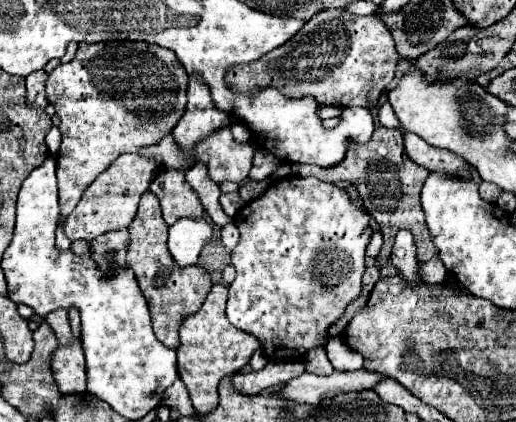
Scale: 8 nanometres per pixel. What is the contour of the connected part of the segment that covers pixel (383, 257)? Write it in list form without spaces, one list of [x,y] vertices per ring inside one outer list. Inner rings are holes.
[[[387,127],[375,129],[371,141],[365,143],[365,145],[351,143],[351,147],[347,151],[347,157],[339,165],[335,165],[331,169],[321,169],[321,167],[315,167],[315,165],[291,165],[291,169],[293,169],[293,175],[299,175],[299,177],[313,175],[313,177],[317,177],[321,181],[329,181],[329,183],[351,181],[359,189],[359,195],[363,199],[365,209],[379,223],[383,239],[385,239],[383,249],[379,253],[379,257],[377,257],[377,267],[367,267],[367,271],[363,275],[363,293],[361,293],[361,297],[357,301],[353,301],[347,307],[347,311],[343,313],[343,317],[329,328],[330,337],[341,336],[343,331],[347,329],[349,321],[355,317],[355,313],[365,307],[373,285],[379,281],[379,265],[383,265],[389,259],[395,233],[401,227],[423,227],[423,231],[429,231],[427,225],[425,225],[425,213],[421,209],[421,199],[419,199],[421,187],[423,187],[429,171],[425,167],[413,163],[407,157],[407,153],[403,149],[401,129],[387,129]]]

